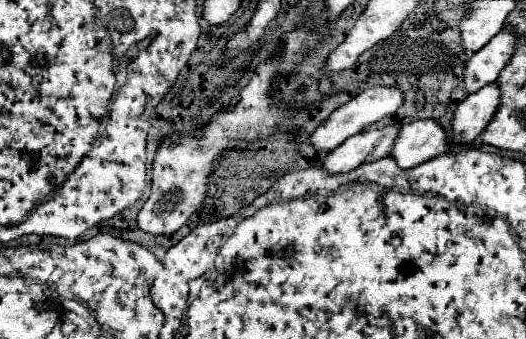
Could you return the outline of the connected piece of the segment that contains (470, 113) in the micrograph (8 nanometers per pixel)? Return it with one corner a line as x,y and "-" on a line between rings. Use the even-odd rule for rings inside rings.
496,84
484,86
462,100
452,120
452,142
470,144
488,126
500,104
500,90

